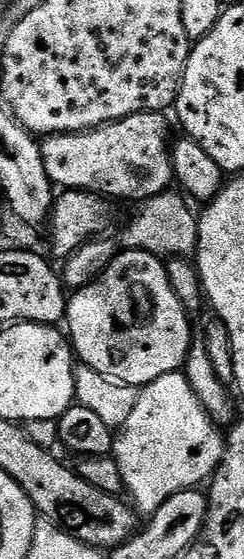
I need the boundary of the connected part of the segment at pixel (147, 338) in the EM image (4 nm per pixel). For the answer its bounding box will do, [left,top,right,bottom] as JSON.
[64,248,192,387]

